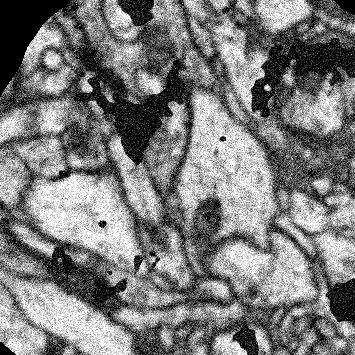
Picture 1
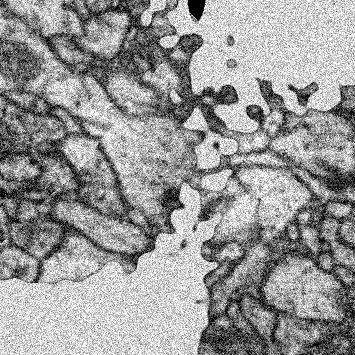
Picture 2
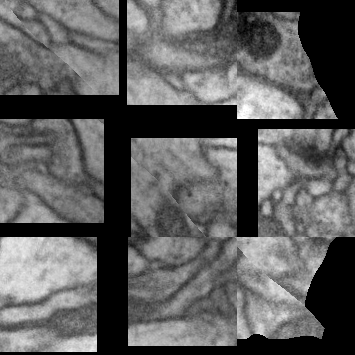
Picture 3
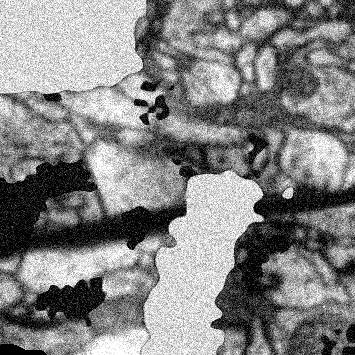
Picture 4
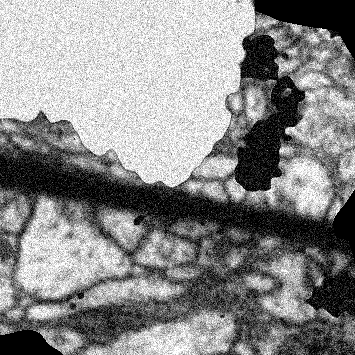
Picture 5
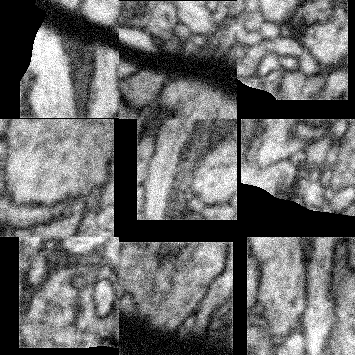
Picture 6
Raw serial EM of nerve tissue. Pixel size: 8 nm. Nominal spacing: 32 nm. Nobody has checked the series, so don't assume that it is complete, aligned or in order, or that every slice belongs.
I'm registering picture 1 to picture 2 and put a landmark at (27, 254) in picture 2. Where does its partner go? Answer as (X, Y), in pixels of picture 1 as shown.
(64, 155)

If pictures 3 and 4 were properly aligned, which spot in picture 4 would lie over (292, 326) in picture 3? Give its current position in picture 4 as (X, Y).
(307, 325)

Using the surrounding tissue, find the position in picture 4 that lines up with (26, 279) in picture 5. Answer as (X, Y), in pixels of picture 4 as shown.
(33, 276)

